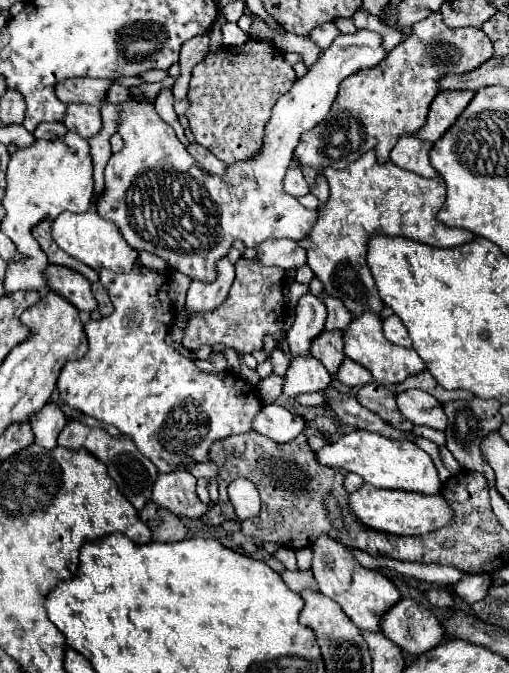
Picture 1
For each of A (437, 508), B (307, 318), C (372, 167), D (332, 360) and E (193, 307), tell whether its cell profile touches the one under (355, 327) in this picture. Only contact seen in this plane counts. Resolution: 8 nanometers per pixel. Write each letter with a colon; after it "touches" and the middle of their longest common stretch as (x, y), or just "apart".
A: apart
B: apart
C: touches (368, 311)
D: touches (343, 345)
E: apart

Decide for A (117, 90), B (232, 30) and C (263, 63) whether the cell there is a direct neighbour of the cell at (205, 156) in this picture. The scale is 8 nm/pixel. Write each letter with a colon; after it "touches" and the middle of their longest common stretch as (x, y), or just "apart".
A: apart
B: apart
C: touches (211, 152)

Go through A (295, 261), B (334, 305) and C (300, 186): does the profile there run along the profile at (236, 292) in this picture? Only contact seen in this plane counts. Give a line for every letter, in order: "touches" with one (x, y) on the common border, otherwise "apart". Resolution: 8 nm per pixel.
A: touches (269, 265)
B: apart
C: apart

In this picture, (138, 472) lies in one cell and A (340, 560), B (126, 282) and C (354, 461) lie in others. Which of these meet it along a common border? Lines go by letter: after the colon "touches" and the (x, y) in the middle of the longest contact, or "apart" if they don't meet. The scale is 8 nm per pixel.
A: apart
B: touches (140, 451)
C: apart

